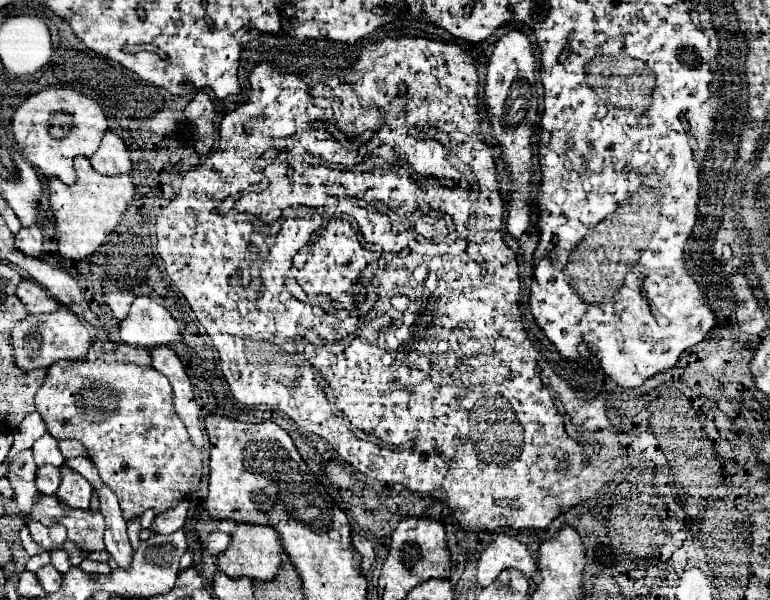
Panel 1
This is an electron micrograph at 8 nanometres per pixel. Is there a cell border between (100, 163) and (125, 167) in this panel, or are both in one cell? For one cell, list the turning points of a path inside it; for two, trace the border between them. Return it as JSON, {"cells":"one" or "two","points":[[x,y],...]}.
{"cells":"one","points":[[118,157]]}

